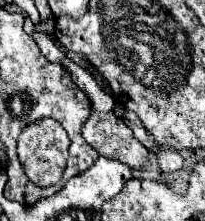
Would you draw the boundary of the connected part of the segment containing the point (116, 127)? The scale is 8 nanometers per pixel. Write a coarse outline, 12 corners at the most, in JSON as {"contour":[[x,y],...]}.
{"contour":[[91,109],[81,133],[103,157],[141,169],[149,151],[113,111]]}

